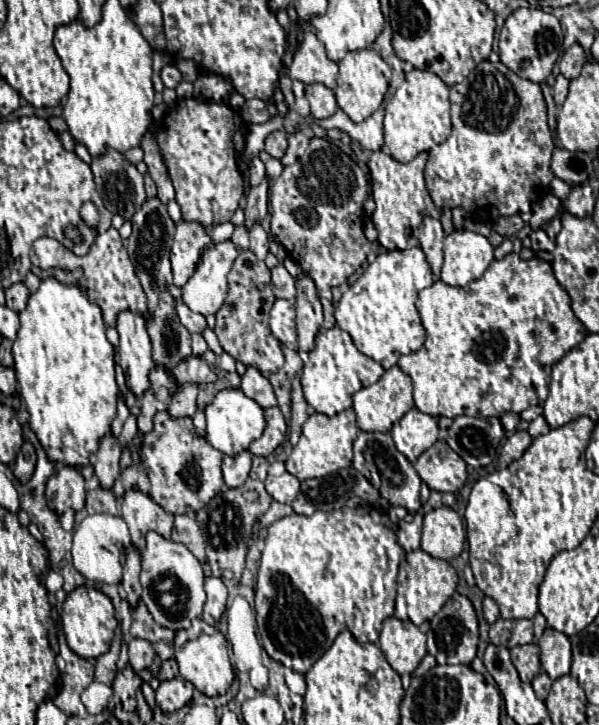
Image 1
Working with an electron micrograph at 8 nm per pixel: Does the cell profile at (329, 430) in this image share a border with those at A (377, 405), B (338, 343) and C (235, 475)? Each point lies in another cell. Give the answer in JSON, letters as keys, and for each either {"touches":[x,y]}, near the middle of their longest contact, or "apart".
{"A":{"touches":[355,418]},"B":{"touches":[328,415]},"C":"apart"}

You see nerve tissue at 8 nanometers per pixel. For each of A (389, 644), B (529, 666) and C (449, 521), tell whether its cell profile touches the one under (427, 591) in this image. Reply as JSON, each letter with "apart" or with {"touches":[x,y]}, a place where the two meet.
{"A":{"touches":[404,620]},"B":"apart","C":{"touches":[434,556]}}

